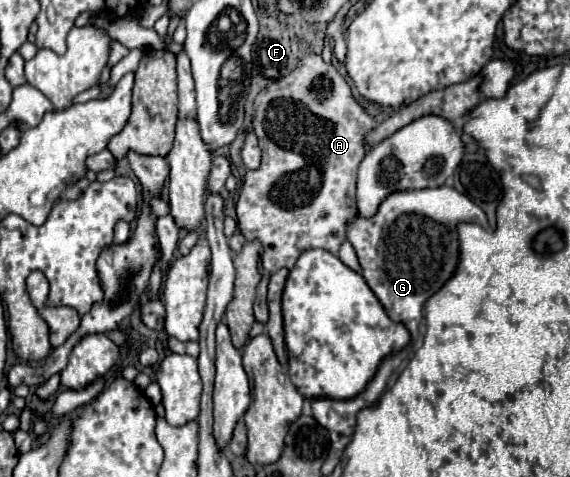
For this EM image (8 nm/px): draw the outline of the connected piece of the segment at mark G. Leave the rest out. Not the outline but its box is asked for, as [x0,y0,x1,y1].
[348,187,488,341]

